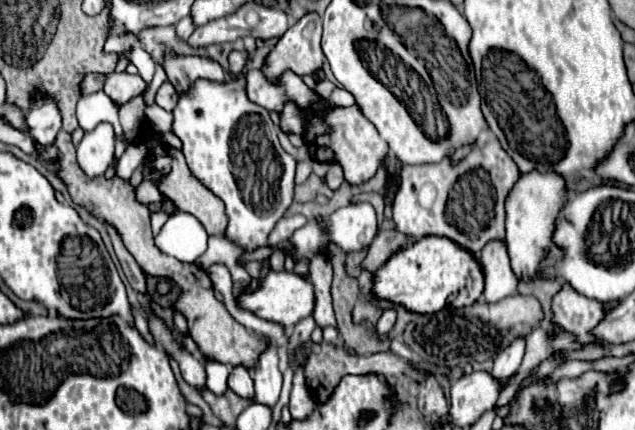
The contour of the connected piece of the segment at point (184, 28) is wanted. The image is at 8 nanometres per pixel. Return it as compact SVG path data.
M187 16L187 18L179 20L175 28L177 28L177 36L179 36L179 38L183 38L183 40L187 40L187 38L195 32L195 28L197 28L197 26L193 24L193 18L191 18L191 16Z

